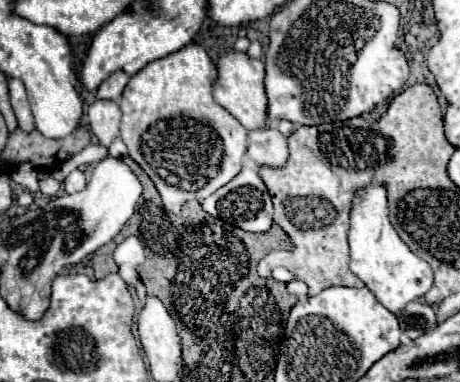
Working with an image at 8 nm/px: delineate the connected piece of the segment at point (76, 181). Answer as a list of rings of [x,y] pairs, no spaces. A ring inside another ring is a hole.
[[[74,170],[74,172],[70,172],[68,178],[64,180],[64,186],[66,186],[66,192],[68,192],[68,194],[80,192],[80,190],[86,186],[86,176],[84,176],[80,170]]]

